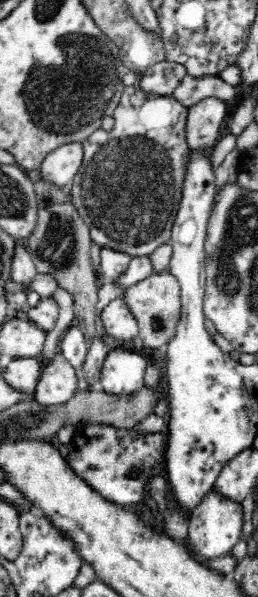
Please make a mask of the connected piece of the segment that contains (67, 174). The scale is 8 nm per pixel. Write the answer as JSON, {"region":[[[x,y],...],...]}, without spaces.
{"region":[[[83,142],[66,143],[47,154],[39,167],[40,177],[63,187],[79,173],[83,157]]]}

